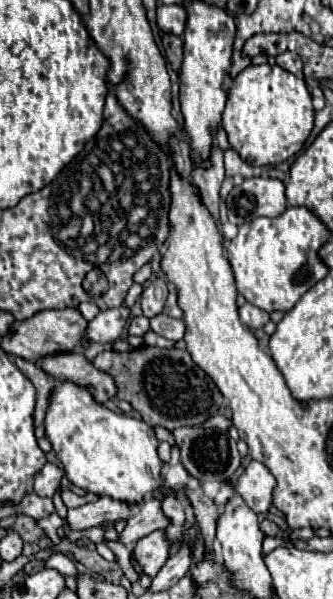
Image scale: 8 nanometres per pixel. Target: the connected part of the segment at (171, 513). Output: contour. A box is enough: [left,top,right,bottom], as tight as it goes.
[45,382,199,560]

